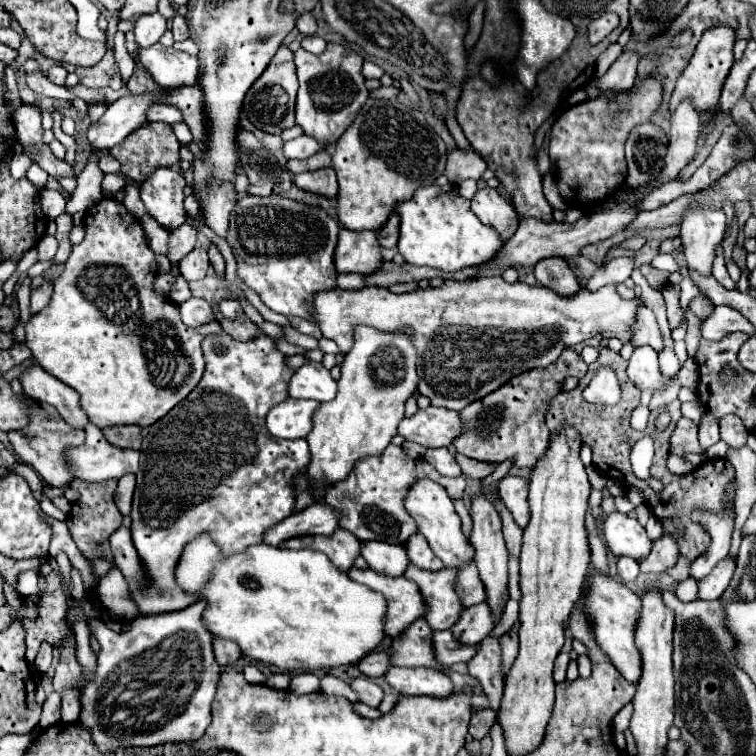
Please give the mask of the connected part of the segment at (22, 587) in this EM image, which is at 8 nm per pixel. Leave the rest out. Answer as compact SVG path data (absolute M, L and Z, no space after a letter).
M28 570L19 575L17 579L17 591L21 597L35 597L39 593L39 573L35 570Z

